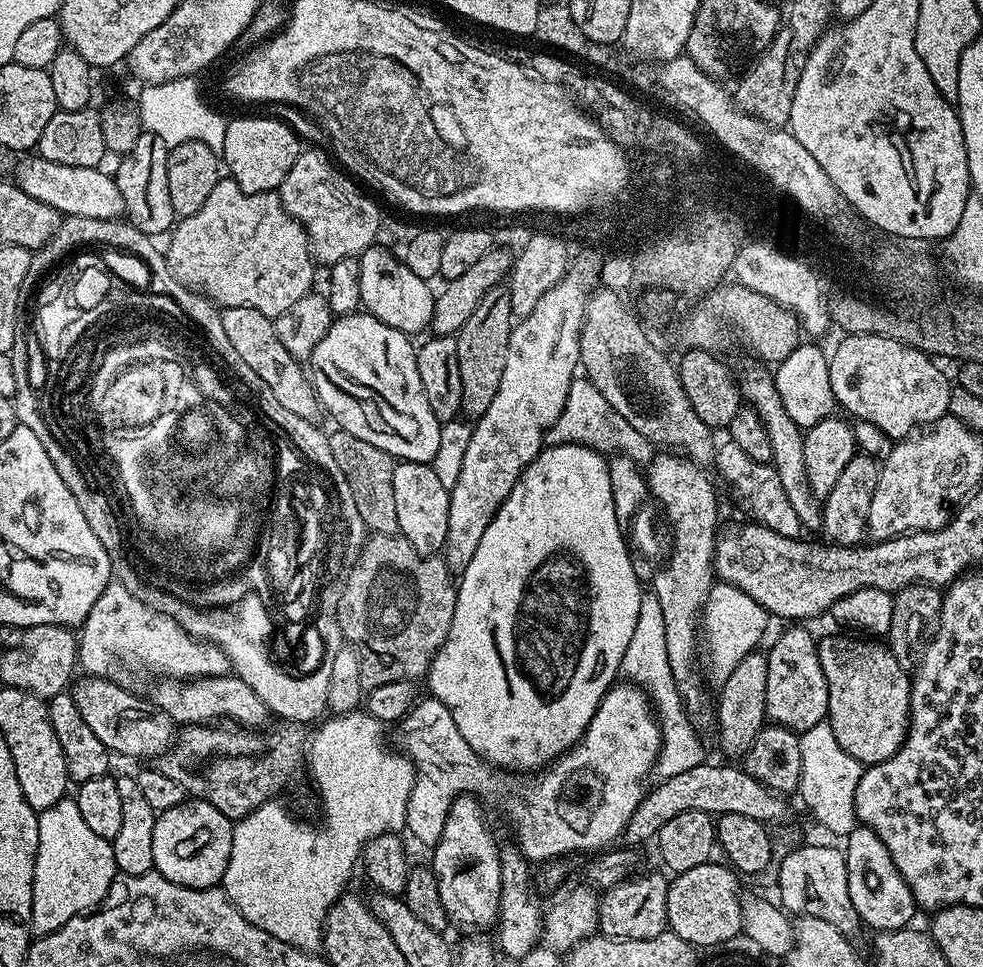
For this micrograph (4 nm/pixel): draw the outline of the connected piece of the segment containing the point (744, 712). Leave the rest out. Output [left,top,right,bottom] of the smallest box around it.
[716,650,768,758]

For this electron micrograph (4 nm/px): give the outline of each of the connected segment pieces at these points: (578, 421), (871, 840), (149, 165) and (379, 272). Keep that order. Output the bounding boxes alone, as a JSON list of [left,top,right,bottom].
[[558,376,658,466],[842,826,918,932],[114,131,178,238],[358,242,436,334]]

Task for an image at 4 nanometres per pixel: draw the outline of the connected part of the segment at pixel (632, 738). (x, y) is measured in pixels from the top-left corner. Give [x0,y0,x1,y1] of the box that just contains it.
[398,682,660,862]

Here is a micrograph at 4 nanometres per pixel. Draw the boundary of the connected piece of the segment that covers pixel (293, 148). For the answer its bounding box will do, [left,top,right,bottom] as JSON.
[222,116,301,194]

